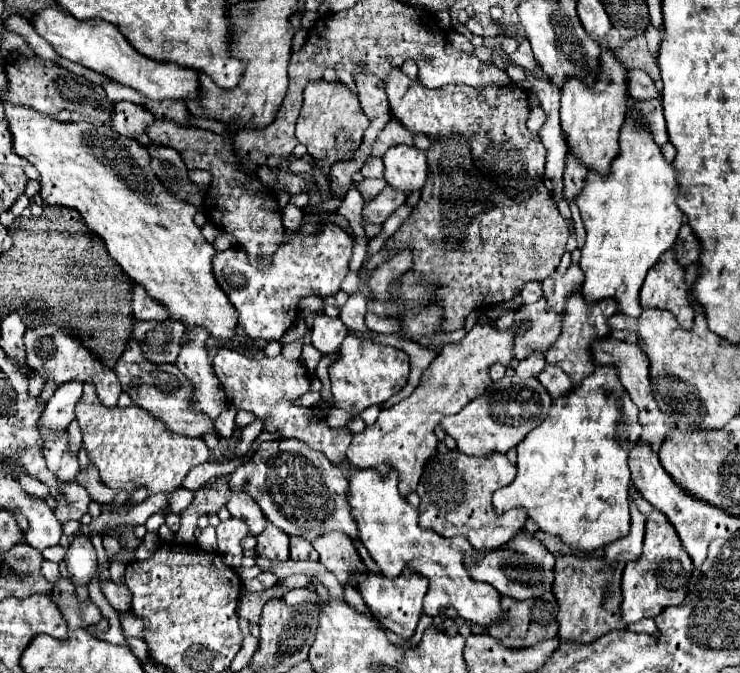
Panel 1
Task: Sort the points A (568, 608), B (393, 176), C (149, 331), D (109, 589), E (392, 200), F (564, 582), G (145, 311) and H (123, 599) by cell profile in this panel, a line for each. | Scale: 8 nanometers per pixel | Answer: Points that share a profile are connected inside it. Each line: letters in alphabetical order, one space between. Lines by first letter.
A F
B
C
D H
E
G

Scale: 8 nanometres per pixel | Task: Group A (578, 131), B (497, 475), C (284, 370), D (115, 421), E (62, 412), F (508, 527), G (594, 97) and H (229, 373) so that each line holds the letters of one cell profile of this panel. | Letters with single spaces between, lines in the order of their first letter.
A G
B F
C H
D
E

